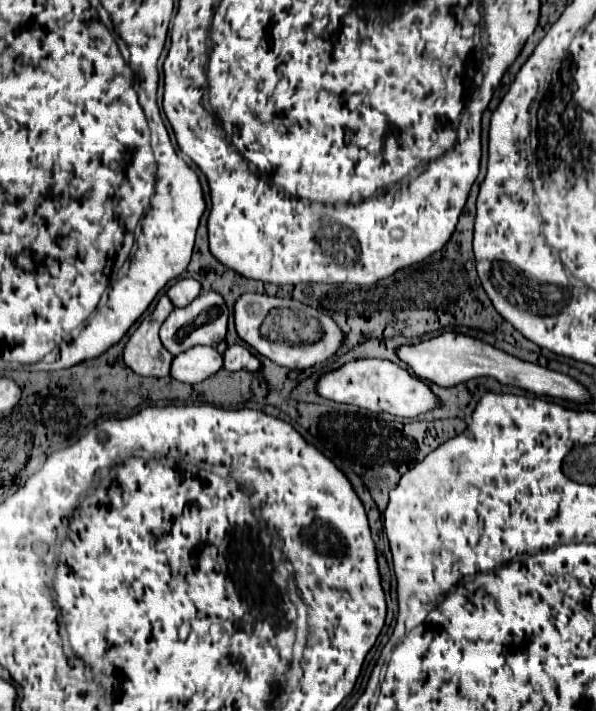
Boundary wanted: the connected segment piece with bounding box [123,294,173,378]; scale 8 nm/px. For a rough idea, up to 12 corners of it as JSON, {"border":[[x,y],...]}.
{"border":[[163,294],[125,344],[139,376],[169,376],[173,354],[159,328],[173,304]]}

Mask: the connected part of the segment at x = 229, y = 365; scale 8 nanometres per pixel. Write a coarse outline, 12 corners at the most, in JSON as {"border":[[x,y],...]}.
{"border":[[239,344],[229,346],[225,368],[257,370],[259,358]]}

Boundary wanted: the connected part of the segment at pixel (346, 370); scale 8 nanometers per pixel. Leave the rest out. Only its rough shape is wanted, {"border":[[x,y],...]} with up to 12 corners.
{"border":[[389,360],[347,362],[323,398],[407,418],[441,406],[425,380]]}

